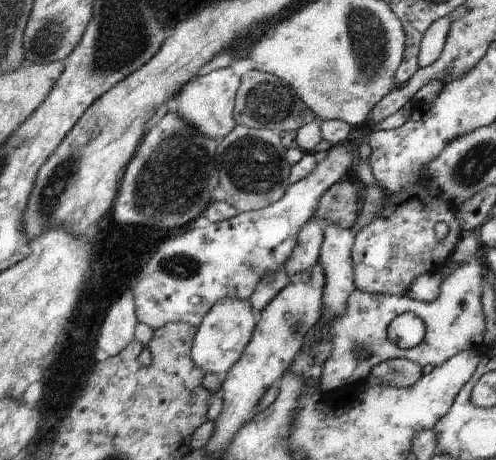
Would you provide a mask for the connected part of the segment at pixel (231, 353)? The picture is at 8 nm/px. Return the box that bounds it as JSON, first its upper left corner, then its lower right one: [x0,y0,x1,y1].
[191,299,255,375]

